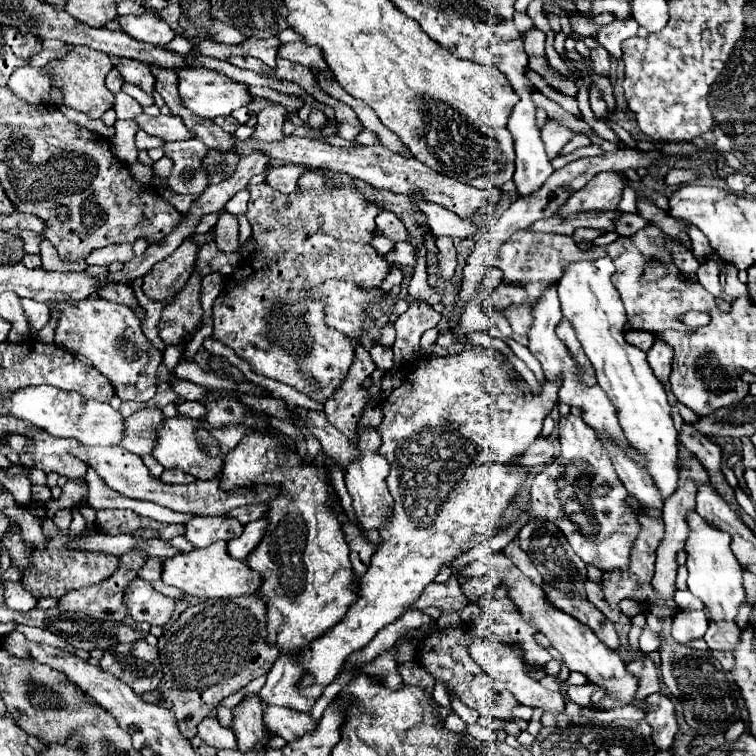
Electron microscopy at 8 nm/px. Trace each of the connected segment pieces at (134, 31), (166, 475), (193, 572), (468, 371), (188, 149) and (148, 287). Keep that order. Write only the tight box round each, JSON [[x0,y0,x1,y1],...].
[[119,14,175,46],[161,468,195,484],[163,544,261,598],[259,348,561,712],[163,138,209,196],[143,240,199,300]]

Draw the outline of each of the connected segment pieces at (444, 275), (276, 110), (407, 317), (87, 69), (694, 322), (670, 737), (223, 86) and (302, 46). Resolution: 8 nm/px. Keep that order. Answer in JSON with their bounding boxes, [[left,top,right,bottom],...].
[[436,236,457,280],[253,104,285,142],[393,304,441,366],[49,46,115,118],[679,312,711,328],[645,694,679,750],[179,66,253,118],[279,42,327,70]]

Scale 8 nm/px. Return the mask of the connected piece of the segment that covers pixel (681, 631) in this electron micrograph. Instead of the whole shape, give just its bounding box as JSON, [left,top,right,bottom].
[673,612,707,644]

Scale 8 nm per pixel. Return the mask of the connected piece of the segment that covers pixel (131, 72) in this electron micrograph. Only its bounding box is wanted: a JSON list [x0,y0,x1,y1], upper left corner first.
[119,60,155,92]

